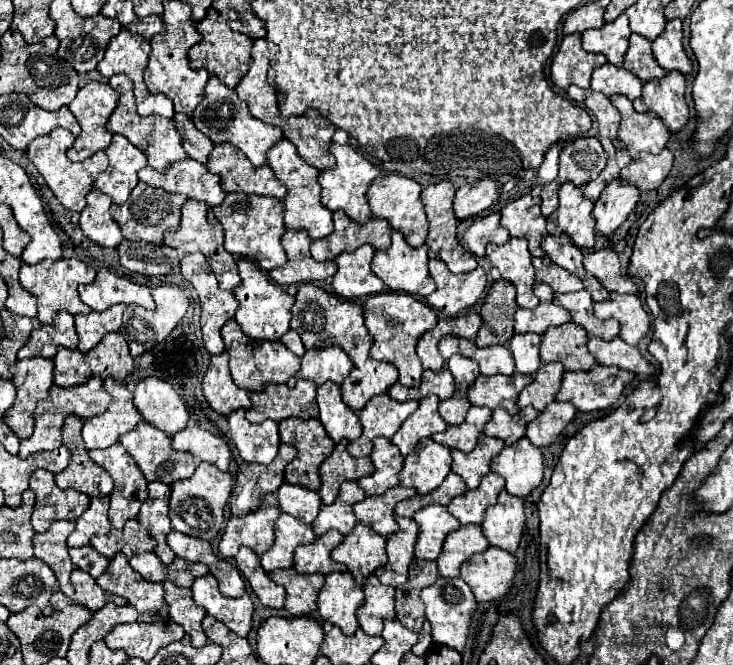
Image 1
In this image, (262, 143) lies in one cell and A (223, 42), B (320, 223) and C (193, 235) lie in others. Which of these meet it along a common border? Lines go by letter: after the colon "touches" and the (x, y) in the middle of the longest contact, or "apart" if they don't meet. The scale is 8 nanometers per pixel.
A: touches (221, 81)
B: touches (271, 148)
C: apart

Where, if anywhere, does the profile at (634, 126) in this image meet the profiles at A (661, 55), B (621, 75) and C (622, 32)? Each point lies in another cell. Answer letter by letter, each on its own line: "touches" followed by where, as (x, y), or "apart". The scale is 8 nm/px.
A: apart
B: touches (622, 94)
C: apart

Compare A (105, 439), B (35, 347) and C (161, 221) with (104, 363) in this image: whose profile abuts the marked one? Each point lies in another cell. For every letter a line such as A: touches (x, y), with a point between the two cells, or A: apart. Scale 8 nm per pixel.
A: touches (113, 378)
B: touches (64, 347)
C: apart

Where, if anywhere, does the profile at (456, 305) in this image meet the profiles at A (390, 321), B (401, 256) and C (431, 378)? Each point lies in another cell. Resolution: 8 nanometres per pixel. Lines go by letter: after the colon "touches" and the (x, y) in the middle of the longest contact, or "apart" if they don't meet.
A: touches (432, 308)
B: touches (431, 278)
C: apart

